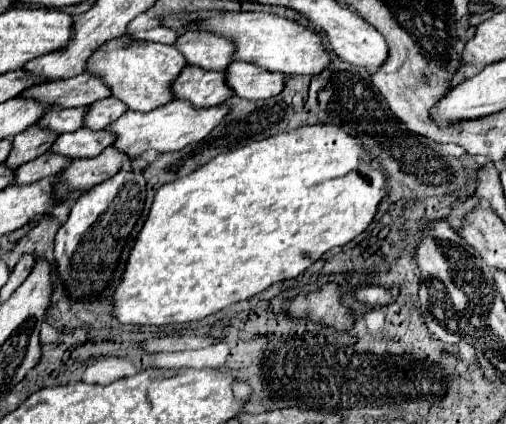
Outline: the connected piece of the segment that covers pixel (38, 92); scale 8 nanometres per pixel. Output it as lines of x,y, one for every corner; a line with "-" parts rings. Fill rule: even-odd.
82,72
72,76
70,80
54,80
22,92
24,98
34,98
40,102
50,102
62,108
76,108
76,106
90,106
94,100
104,100
112,92
98,80
98,76
90,76
90,72

